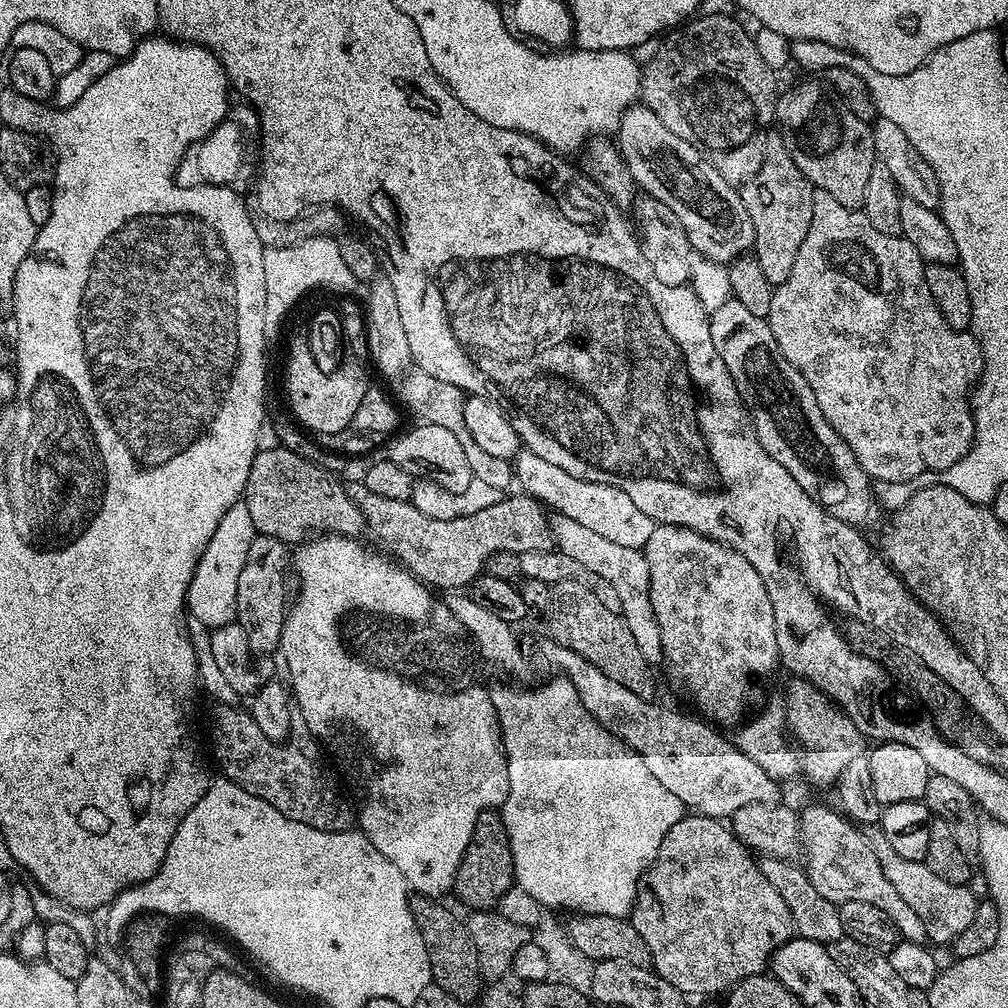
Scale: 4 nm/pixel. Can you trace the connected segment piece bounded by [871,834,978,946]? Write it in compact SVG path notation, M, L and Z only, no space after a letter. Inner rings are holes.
M873 835L871 842L882 866L882 874L886 874L886 878L890 878L890 886L894 886L898 894L902 894L902 902L906 902L906 906L910 906L910 910L914 910L914 914L922 918L922 926L926 926L928 940L933 945L951 945L952 941L958 938L958 934L962 934L962 930L966 930L966 926L974 922L978 897L971 892L971 887L968 884L945 882L943 878L938 878L938 874L934 874L934 870L930 870L930 866L924 861L894 854L890 842L886 842L884 836Z

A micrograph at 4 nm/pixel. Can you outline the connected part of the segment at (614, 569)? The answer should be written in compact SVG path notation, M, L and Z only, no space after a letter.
M556 514L551 517L550 523L552 538L559 552L570 554L574 562L586 566L586 570L594 570L598 578L606 578L606 582L610 582L610 587L618 593L619 613L624 617L626 626L630 626L630 635L634 638L638 650L642 650L642 658L646 658L648 664L659 665L664 658L662 638L658 634L658 622L650 606L650 566L646 566L643 551L618 546L570 517Z

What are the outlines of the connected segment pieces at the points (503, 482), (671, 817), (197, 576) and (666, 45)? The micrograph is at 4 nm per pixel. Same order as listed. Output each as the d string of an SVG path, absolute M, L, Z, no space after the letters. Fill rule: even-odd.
M413 367L407 373L406 379L400 386L399 403L405 409L408 407L417 416L415 419L419 423L446 426L446 430L453 432L458 438L458 442L462 442L462 450L466 450L466 459L470 461L470 470L474 480L486 482L488 485L501 490L508 490L508 487L513 487L513 465L502 458L494 458L490 454L486 454L486 450L482 450L482 446L478 446L478 442L474 442L474 438L470 438L470 430L466 430L464 425L465 389L450 386L450 382L438 382L438 378L430 378L430 374L426 374L418 367Z
M552 678L541 684L544 684L541 688L532 688L536 686L511 688L510 685L504 684L501 688L493 687L491 689L492 705L500 723L500 733L510 774L510 794L502 805L502 815L508 841L512 847L515 887L526 890L526 894L538 898L538 902L546 910L561 908L562 911L568 912L567 914L583 914L585 916L606 914L607 916L627 917L636 901L636 890L641 887L645 872L654 862L654 858L662 846L662 838L666 838L666 834L670 830L670 826L674 826L674 822L678 822L686 815L685 806L681 800L674 798L674 794L670 794L670 790L666 790L666 786L662 786L662 782L658 782L658 778L654 778L654 774L650 774L650 770L646 770L646 762L642 762L642 758L633 748L629 748L617 736L608 732L588 713L586 706L582 706L582 702L578 698L578 690L574 690L574 686L569 680Z
M242 500L236 501L234 506L228 508L218 528L214 530L214 535L199 559L191 584L187 588L185 607L195 623L215 630L236 620L239 575L242 574L250 543L257 535L249 507Z
M700 14L683 26L669 31L659 41L657 53L648 64L643 65L639 99L645 108L654 110L654 114L662 118L662 126L666 126L666 130L693 144L718 170L718 174L722 174L722 178L726 178L733 186L739 186L751 178L766 159L764 140L756 124L773 123L778 87L777 73L766 66L766 62L762 62L753 33L747 32L734 17L732 14Z

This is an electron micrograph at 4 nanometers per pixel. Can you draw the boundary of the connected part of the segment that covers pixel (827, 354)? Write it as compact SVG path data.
M813 191L812 201L814 218L810 218L806 242L802 242L802 250L798 250L798 258L794 258L794 270L790 270L790 278L786 278L786 282L775 285L772 289L770 314L766 319L774 334L774 342L778 342L778 350L786 354L786 362L790 362L790 366L794 366L798 374L806 378L806 382L814 390L814 398L818 398L818 406L822 406L822 414L826 414L832 429L843 438L846 446L850 446L850 450L856 455L862 470L869 478L880 484L897 484L915 481L915 476L920 476L923 472L947 473L950 466L957 464L972 449L974 418L970 397L973 388L979 384L984 369L982 346L971 331L951 328L946 318L942 318L926 286L924 260L918 254L918 250L910 246L908 240L874 230L874 226L870 226L870 218L866 218L863 211L842 206L842 202L838 202L838 198L831 194Z

